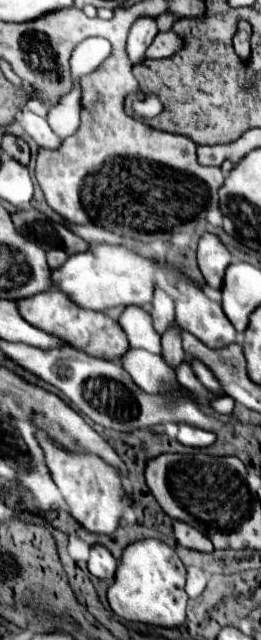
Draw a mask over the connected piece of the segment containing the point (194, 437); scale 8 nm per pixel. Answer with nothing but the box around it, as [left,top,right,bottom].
[176,423,216,447]

